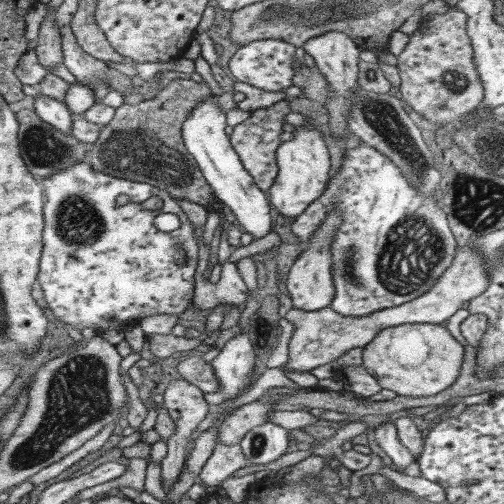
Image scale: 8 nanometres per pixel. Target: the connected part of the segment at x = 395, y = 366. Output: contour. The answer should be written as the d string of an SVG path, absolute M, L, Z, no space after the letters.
M401 324L385 328L363 347L363 366L382 388L400 396L434 396L452 386L462 370L464 346L439 324Z

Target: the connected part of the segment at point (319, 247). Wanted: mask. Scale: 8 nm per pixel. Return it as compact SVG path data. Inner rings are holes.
M332 208L332 212L326 214L326 220L318 226L318 230L310 238L310 244L308 244L307 249L299 254L294 265L290 268L285 286L288 294L290 294L294 308L316 311L320 310L320 308L331 306L332 299L335 295L335 286L332 278L330 243L332 243L332 237L336 235L336 229L338 229L340 223L342 223L340 210L338 208Z

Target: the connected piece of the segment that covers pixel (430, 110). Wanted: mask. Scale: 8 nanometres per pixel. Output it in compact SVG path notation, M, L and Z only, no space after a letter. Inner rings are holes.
M456 5L445 14L422 19L419 29L409 35L410 41L397 57L403 101L437 126L458 125L484 99L484 84L474 65L467 20L467 14Z

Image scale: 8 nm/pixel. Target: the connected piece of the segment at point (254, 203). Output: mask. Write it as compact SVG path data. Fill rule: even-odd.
M210 96L210 99L202 99L198 105L192 107L192 111L183 123L182 138L187 151L198 163L204 179L208 181L218 202L222 202L232 210L238 222L252 234L252 238L262 238L271 229L270 204L266 192L259 190L257 184L254 184L252 176L244 168L226 134L228 128L226 115L227 112L218 106L215 98Z

